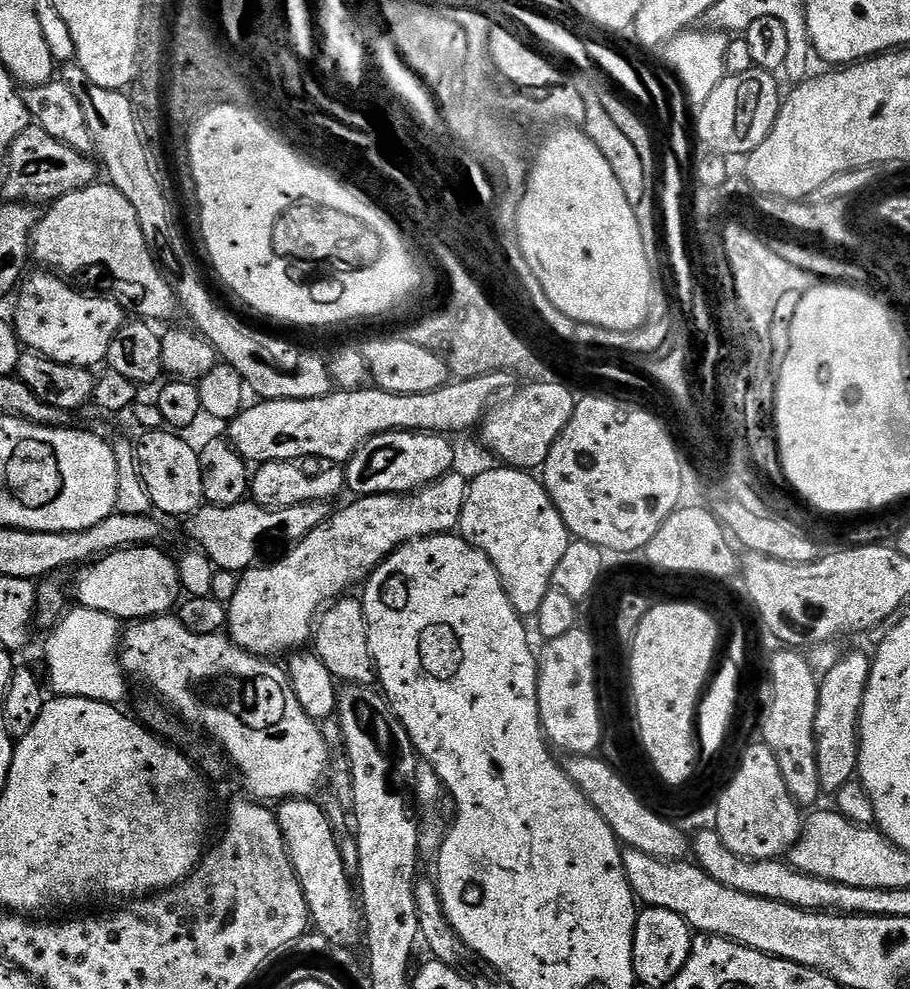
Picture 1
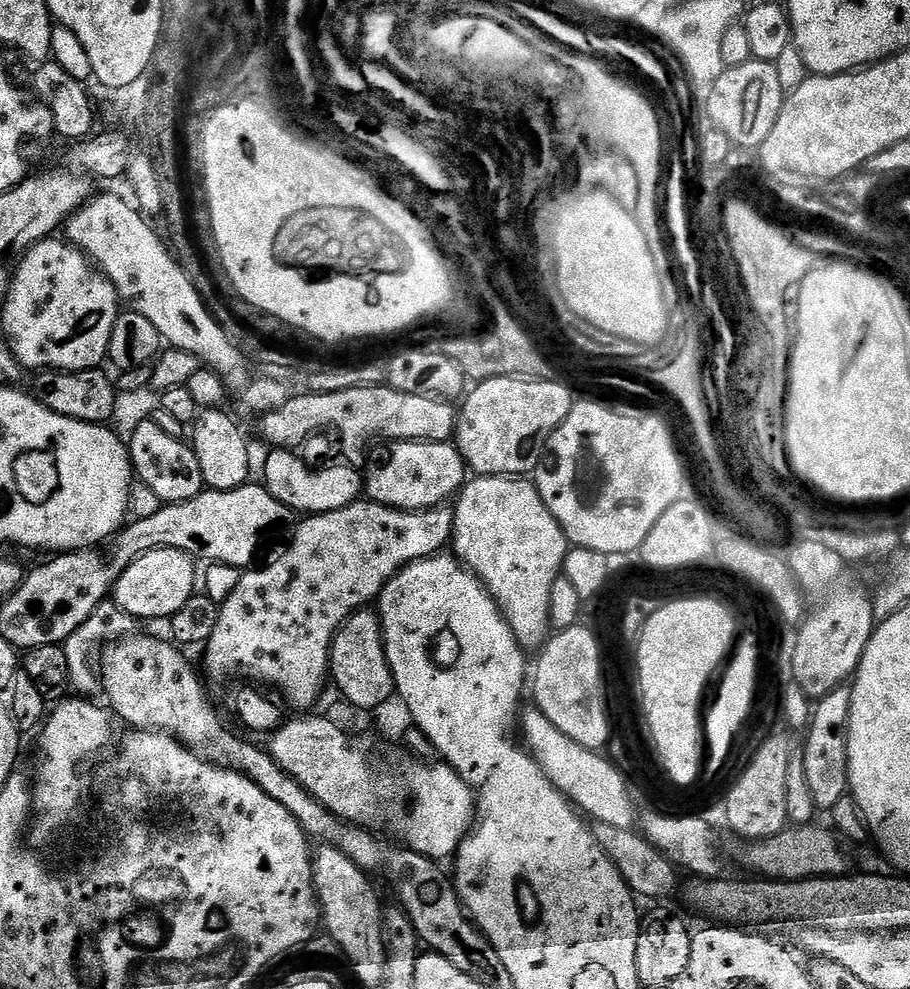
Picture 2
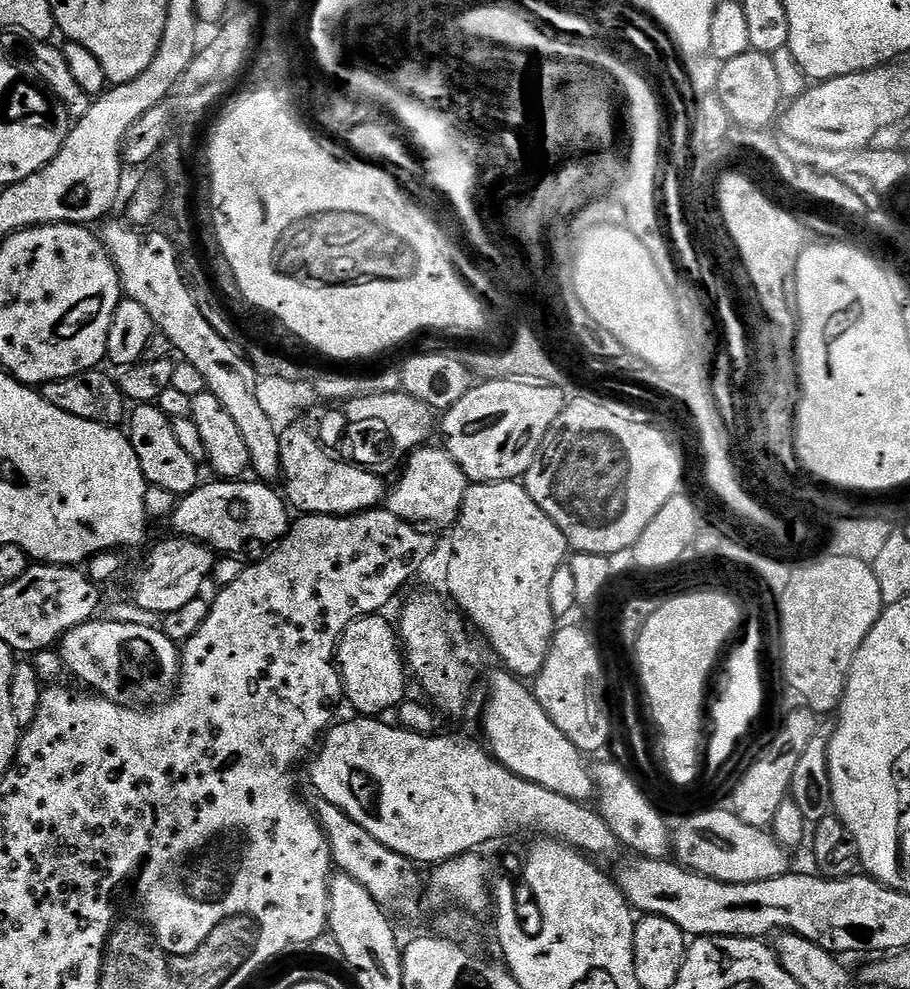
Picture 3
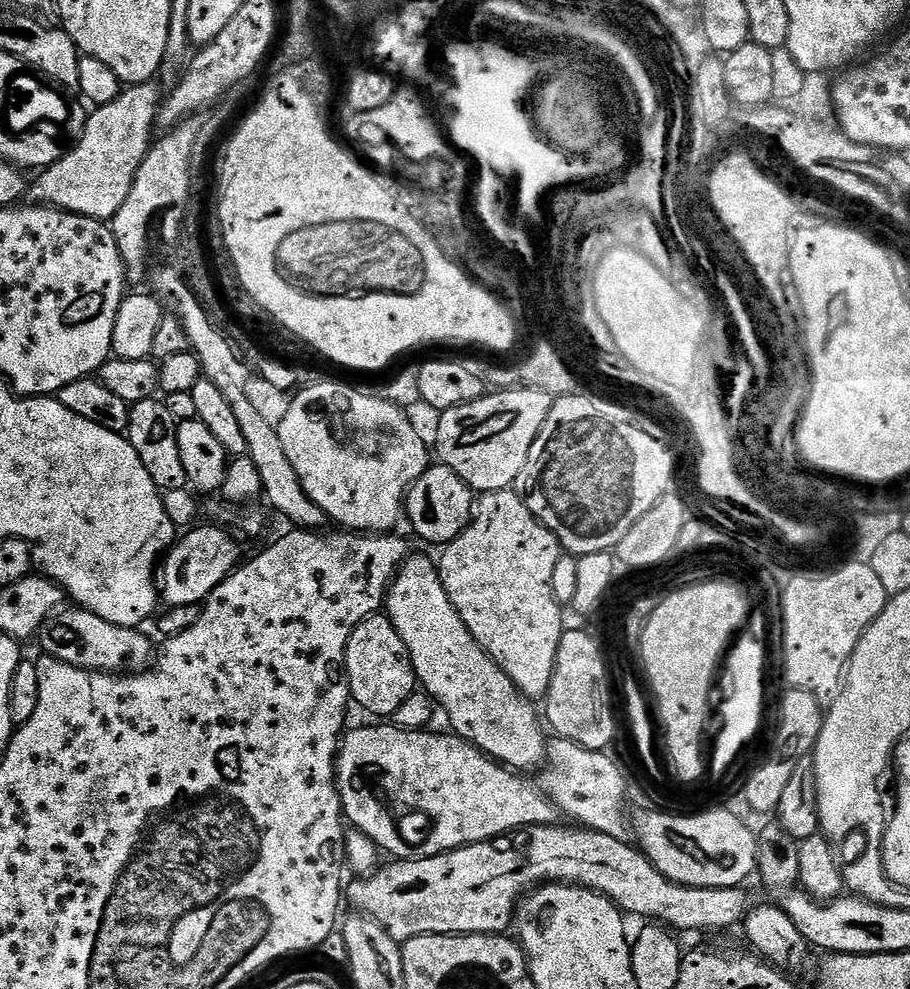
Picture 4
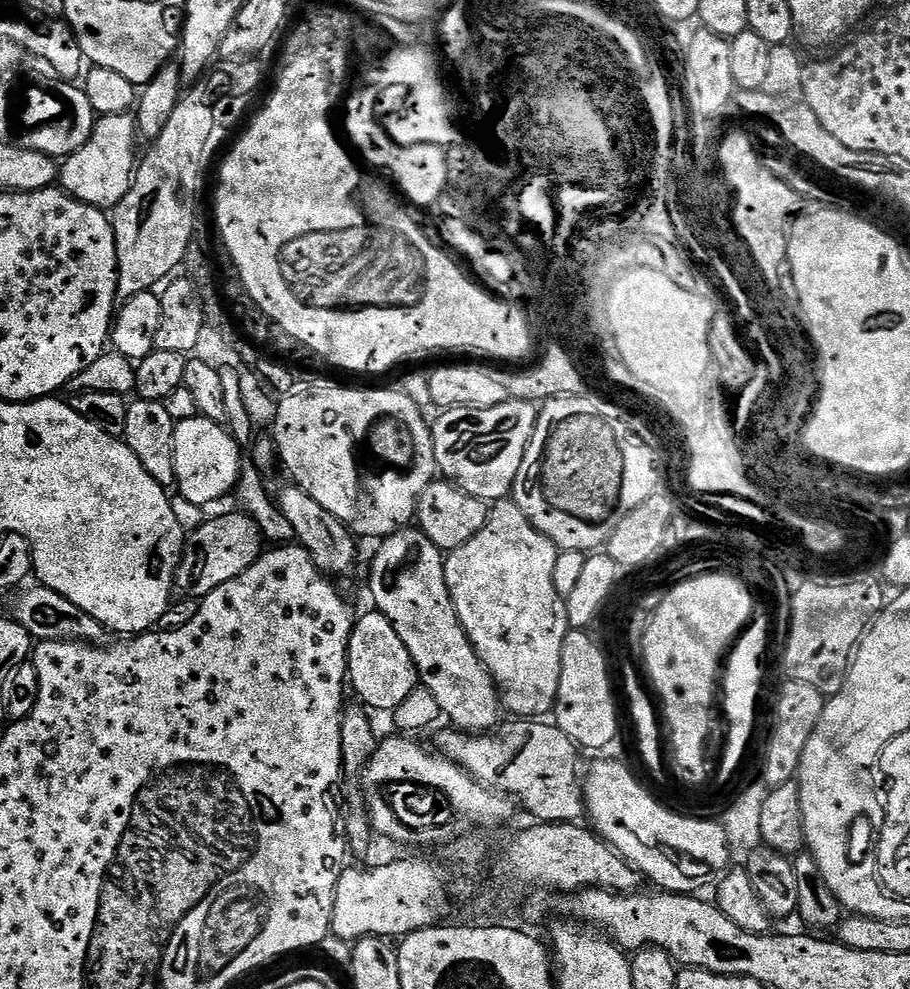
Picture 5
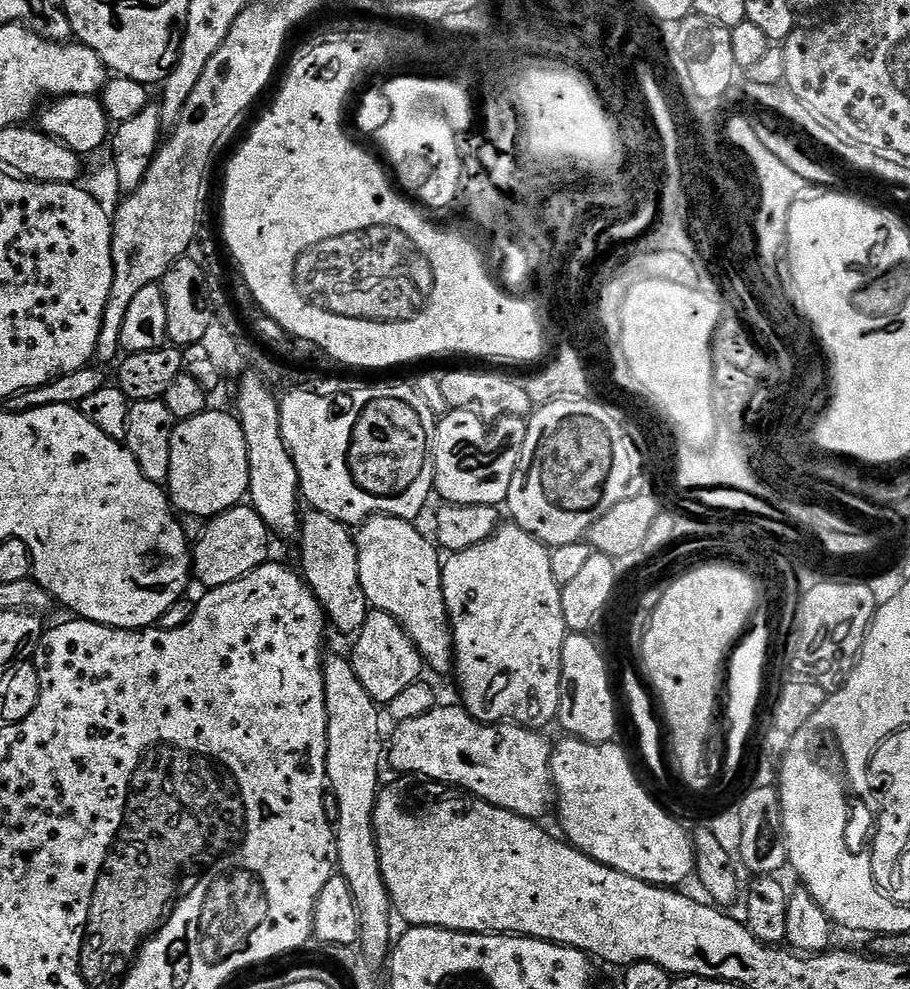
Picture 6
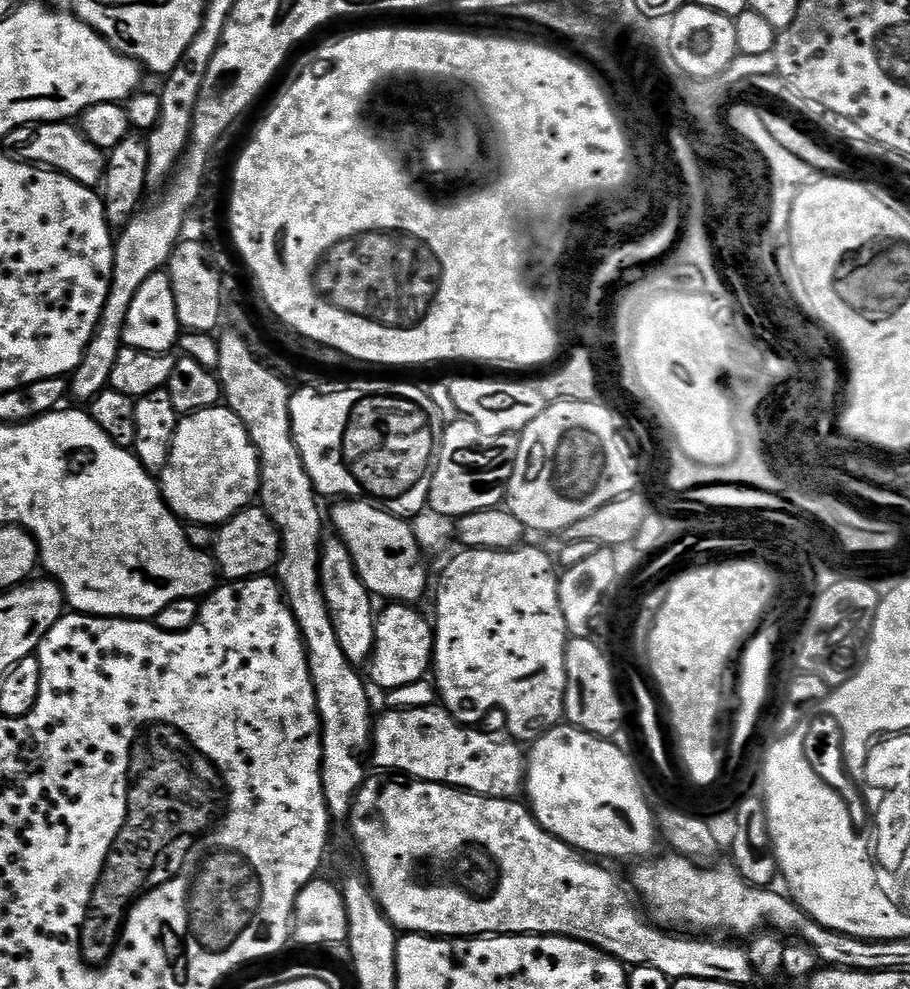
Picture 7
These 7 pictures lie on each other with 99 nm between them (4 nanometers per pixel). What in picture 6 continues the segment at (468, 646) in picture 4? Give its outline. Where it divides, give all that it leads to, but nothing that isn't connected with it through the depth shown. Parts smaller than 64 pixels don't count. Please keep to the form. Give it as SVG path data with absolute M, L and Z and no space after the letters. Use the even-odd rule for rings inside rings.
M370 516L355 529L356 549L358 550L358 574L362 578L362 590L369 605L375 611L393 616L406 630L406 634L420 651L425 665L436 672L451 673L454 668L454 649L452 646L452 624L448 620L448 607L444 597L442 578L442 552L431 539L428 540L416 529L410 520L397 516Z

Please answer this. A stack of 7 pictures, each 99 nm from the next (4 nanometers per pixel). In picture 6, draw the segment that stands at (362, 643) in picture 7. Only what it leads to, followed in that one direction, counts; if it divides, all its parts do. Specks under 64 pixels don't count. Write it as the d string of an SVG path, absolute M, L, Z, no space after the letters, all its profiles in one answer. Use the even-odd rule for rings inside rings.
M308 510L303 513L300 522L299 540L299 567L308 587L324 607L331 627L333 624L338 631L349 634L360 632L368 617L370 605L362 590L362 578L358 574L360 563L353 529L338 518L330 518L330 514Z

